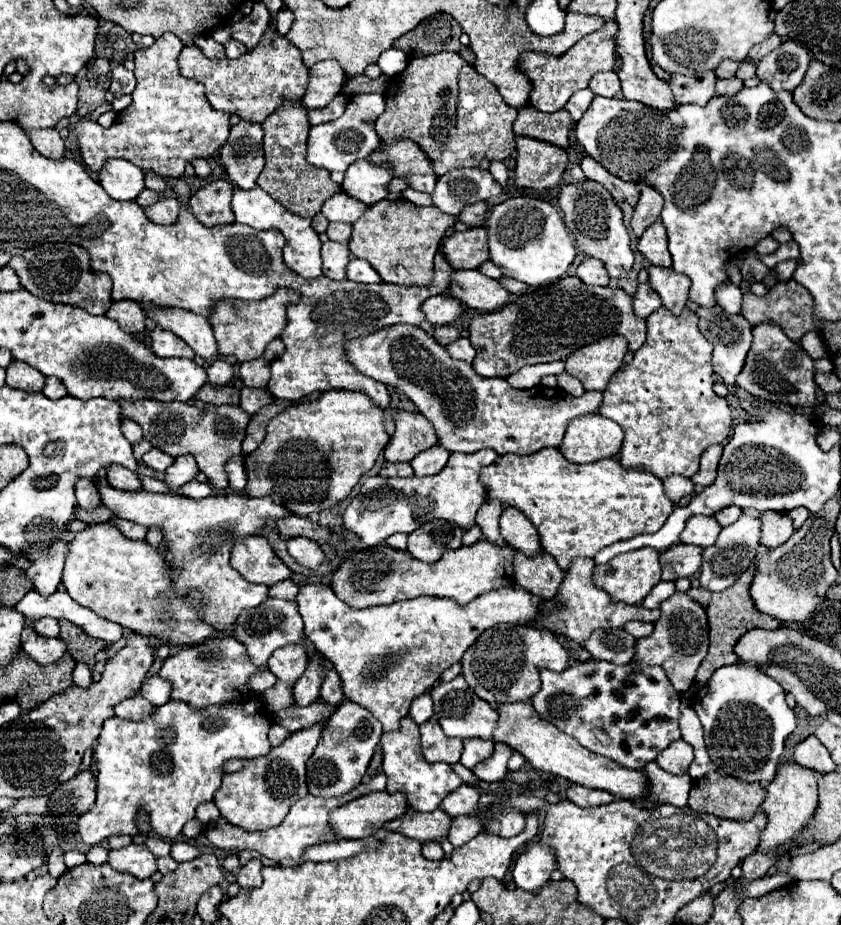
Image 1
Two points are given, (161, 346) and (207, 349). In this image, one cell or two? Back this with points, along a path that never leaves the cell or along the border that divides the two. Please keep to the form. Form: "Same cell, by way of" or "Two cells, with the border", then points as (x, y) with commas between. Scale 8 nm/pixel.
Two cells, with the border (156, 325), (159, 325), (162, 330), (172, 332), (172, 334), (185, 340), (185, 343), (191, 346), (197, 355)

